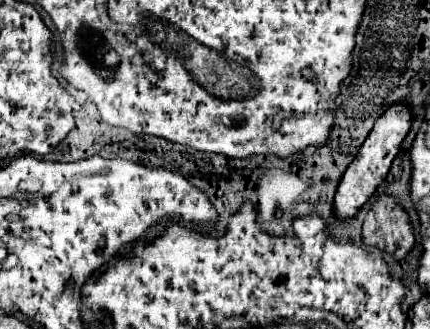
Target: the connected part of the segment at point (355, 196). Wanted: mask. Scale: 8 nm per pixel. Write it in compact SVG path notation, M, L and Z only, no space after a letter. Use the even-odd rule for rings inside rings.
M398 103L398 107L390 107L390 111L386 111L374 123L374 129L366 137L356 159L350 163L350 167L346 169L346 173L338 185L336 199L334 199L334 213L338 217L342 217L342 219L346 219L348 215L354 217L358 213L358 209L376 193L376 187L384 181L394 157L398 155L398 151L402 147L406 133L410 131L410 123L412 123L412 113L408 109L408 103Z

